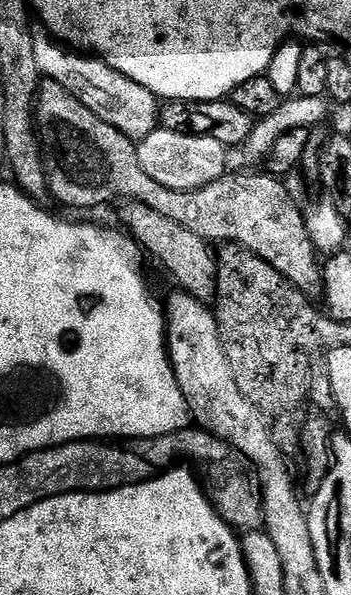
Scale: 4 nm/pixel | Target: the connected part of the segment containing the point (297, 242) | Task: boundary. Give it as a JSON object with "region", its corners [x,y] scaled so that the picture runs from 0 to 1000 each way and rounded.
{"region":[[[123,133],[111,141],[111,156],[100,166],[97,182],[100,212],[117,222],[120,252],[128,255],[128,279],[134,291],[134,313],[142,326],[182,341],[191,348],[293,348],[313,334],[410,341],[425,351],[447,351],[459,365],[481,365],[504,371],[504,378],[527,378],[538,392],[561,392],[561,398],[587,402],[604,412],[644,412],[678,408],[681,413],[732,425],[755,439],[789,452],[829,474],[838,482],[858,486],[877,499],[917,497],[920,449],[912,430],[897,420],[892,405],[880,398],[875,373],[863,363],[858,341],[829,329],[829,321],[815,314],[803,299],[769,291],[752,294],[712,294],[704,287],[650,291],[618,304],[584,311],[573,318],[547,321],[507,321],[470,318],[470,311],[436,304],[413,284],[402,284],[396,249],[356,224],[322,217],[311,203],[288,203],[276,190],[242,183],[197,150],[162,143],[162,136]]]}

